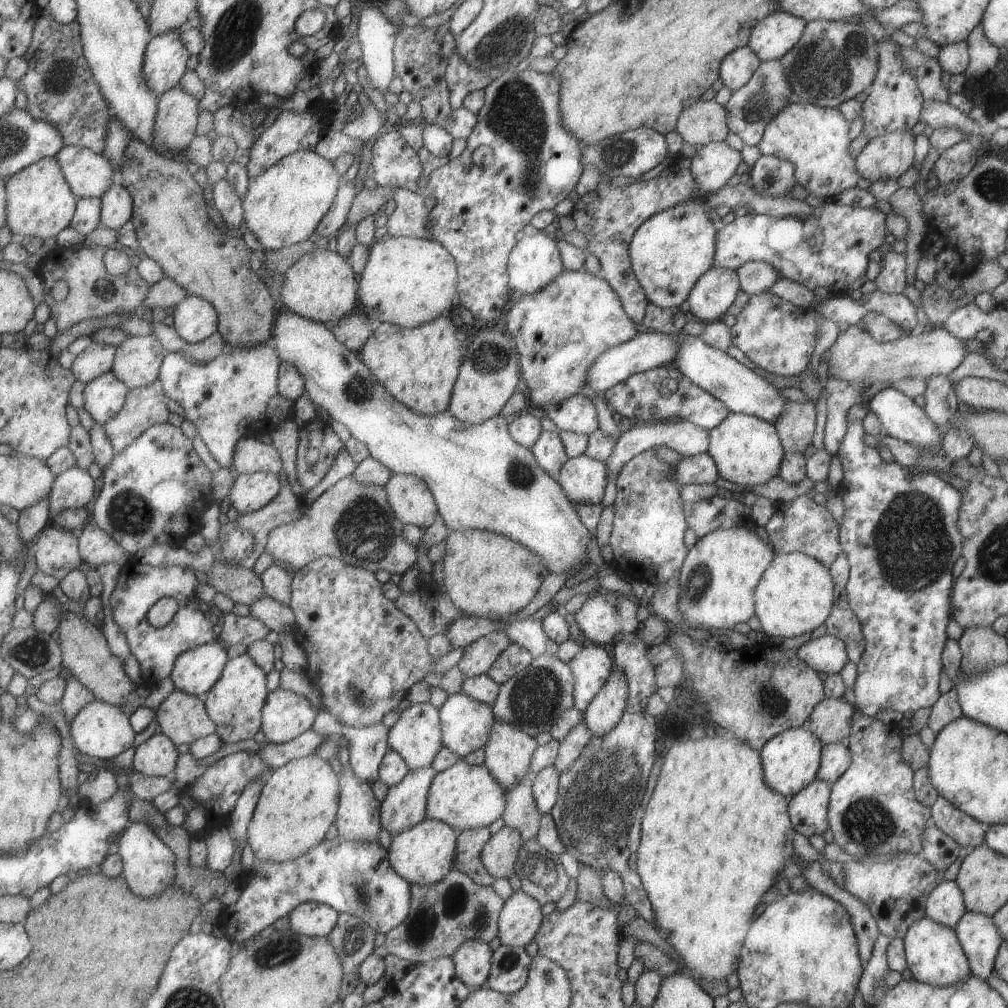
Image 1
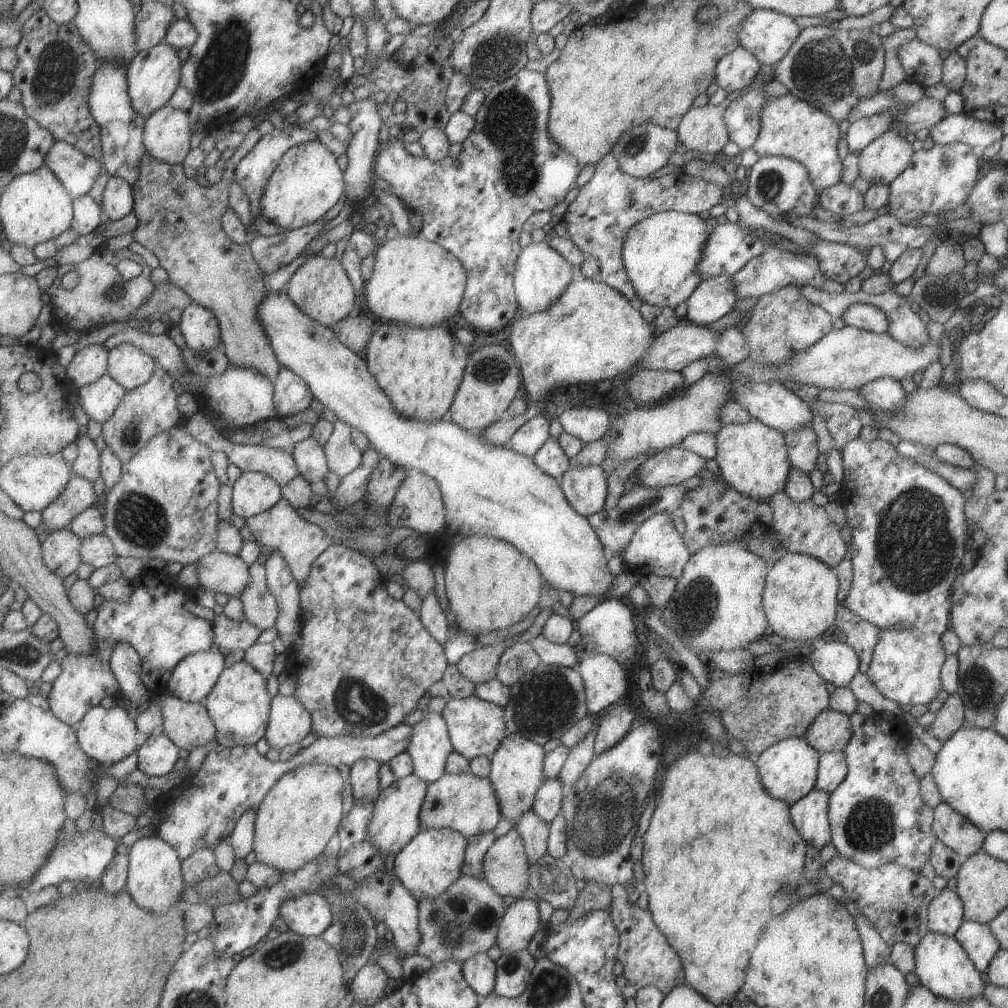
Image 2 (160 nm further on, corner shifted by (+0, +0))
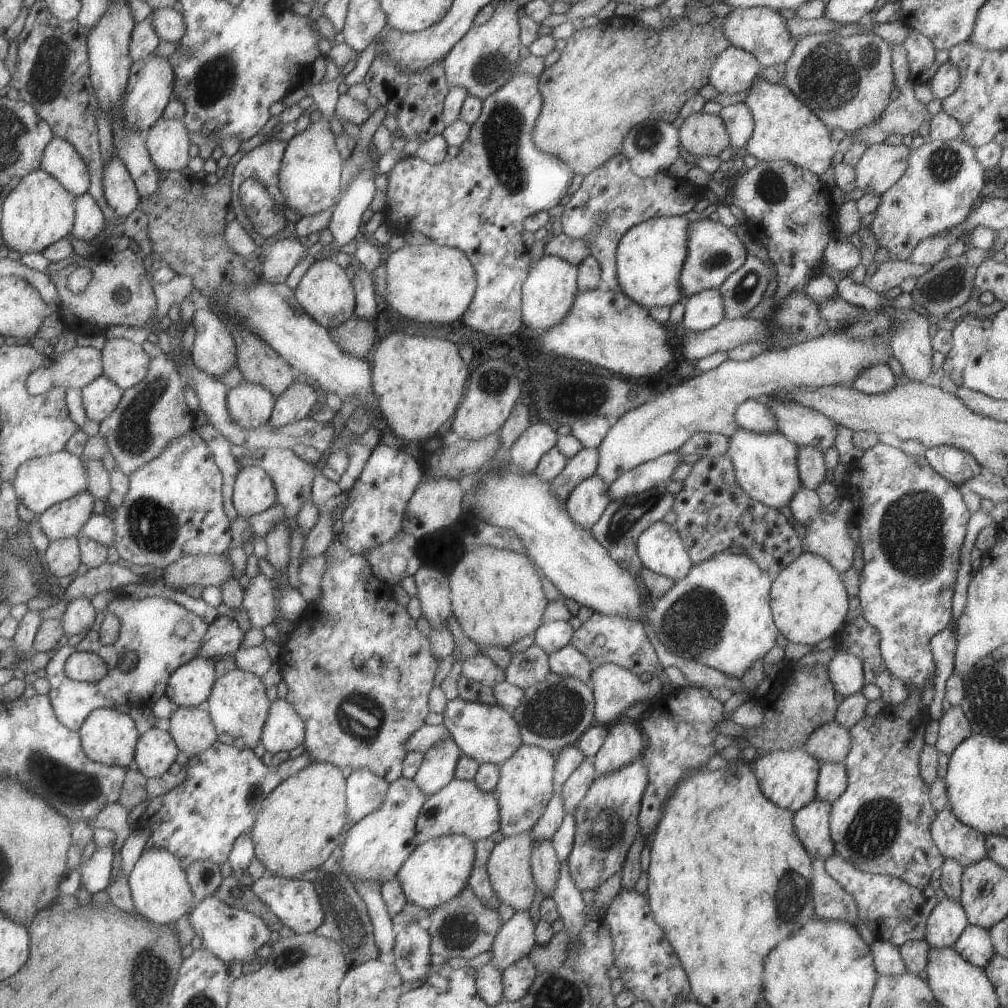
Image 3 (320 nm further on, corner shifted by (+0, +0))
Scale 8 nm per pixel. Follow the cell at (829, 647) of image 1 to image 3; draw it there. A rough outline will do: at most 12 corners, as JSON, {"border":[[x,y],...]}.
{"border":[[837,650],[827,674],[842,697],[864,686],[862,663]]}

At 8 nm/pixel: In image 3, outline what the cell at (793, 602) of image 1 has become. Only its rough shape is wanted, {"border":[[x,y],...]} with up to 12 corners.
{"border":[[804,552],[769,590],[789,642],[834,638],[846,618],[840,573]]}

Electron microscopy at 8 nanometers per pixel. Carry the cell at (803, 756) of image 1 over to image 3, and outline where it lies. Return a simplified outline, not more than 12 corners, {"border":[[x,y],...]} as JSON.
{"border":[[803,748],[752,765],[759,790],[793,814],[816,798],[820,763]]}

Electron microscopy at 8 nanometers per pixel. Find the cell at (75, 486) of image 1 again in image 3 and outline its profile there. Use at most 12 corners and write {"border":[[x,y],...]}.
{"border":[[89,490],[40,516],[50,541],[79,538],[93,516]]}

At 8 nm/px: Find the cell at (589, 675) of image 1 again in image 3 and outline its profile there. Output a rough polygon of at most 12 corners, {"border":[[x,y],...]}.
{"border":[[615,664],[592,668],[594,722],[613,724],[633,702],[649,702],[657,676],[641,682]]}

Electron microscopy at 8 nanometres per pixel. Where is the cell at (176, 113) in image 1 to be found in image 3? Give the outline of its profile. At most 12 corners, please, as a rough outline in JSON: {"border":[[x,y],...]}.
{"border":[[157,120],[145,135],[160,170],[190,167],[184,120]]}

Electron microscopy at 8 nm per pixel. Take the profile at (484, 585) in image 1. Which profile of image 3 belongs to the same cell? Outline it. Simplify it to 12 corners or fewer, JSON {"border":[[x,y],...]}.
{"border":[[465,550],[448,577],[464,636],[494,651],[548,604],[529,558]]}

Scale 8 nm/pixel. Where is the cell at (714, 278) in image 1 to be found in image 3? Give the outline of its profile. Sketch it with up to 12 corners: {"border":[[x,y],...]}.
{"border":[[718,288],[682,302],[682,324],[703,332],[724,319]]}

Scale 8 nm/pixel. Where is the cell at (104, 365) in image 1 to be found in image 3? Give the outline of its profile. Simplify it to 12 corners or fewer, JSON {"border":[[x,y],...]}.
{"border":[[102,350],[56,354],[29,376],[35,396],[55,386],[83,390],[104,374]]}

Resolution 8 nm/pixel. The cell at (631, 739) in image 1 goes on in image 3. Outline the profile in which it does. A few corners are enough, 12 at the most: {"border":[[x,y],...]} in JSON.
{"border":[[642,757],[595,776],[566,859],[577,890],[621,871],[640,832]]}

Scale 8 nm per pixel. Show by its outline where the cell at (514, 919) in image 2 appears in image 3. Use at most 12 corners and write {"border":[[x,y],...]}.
{"border":[[527,910],[498,929],[488,964],[501,971],[535,945]]}

